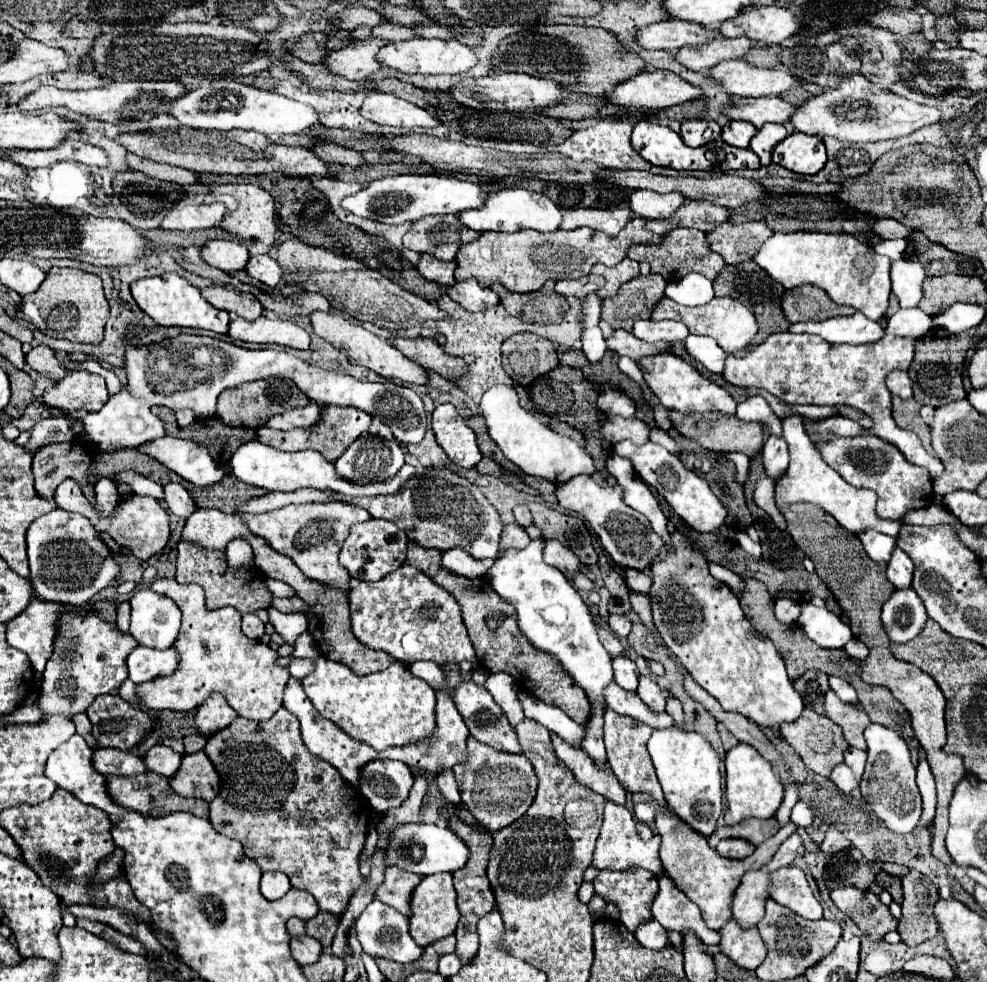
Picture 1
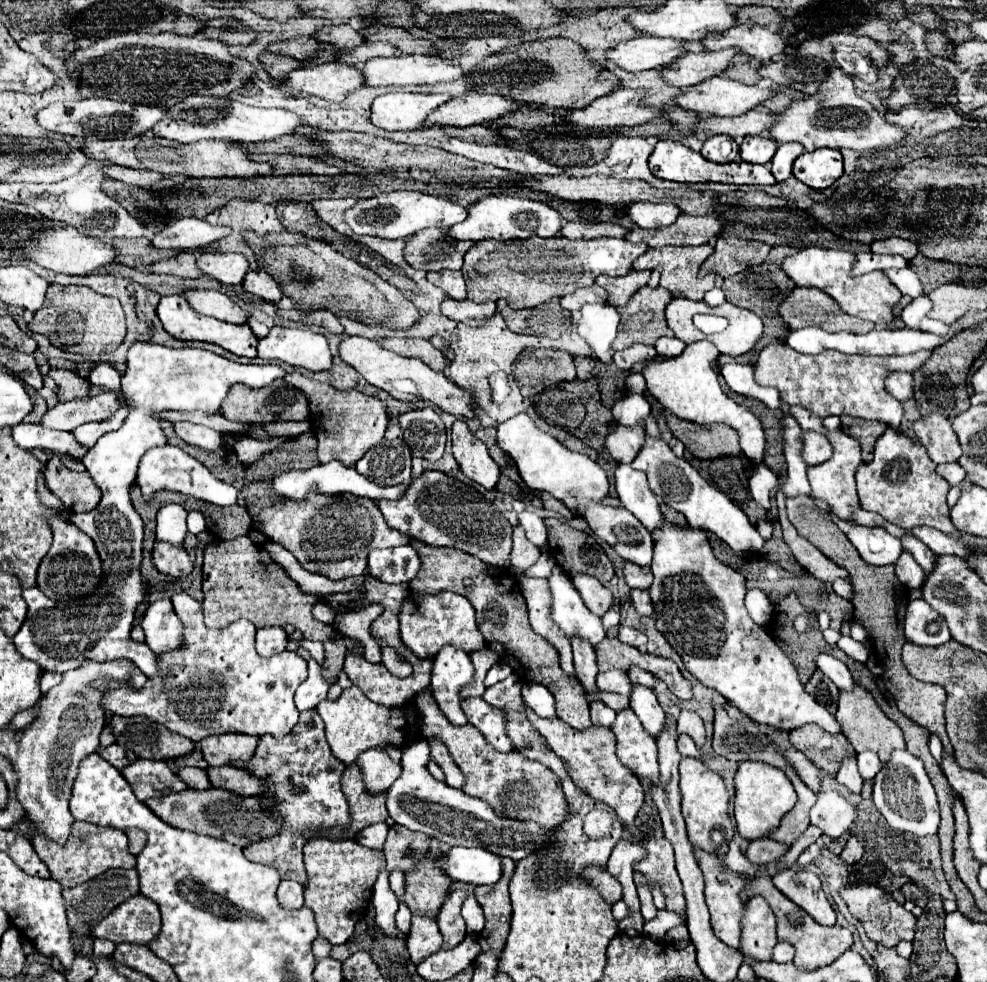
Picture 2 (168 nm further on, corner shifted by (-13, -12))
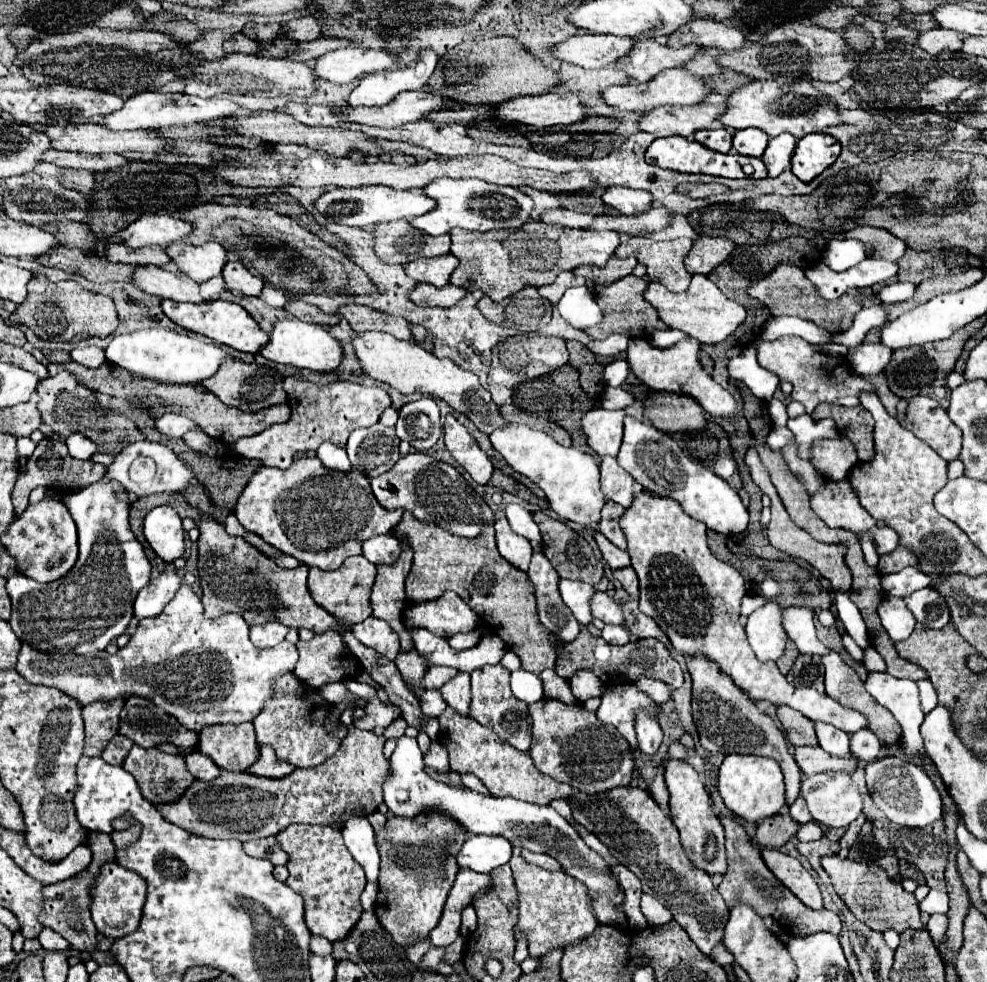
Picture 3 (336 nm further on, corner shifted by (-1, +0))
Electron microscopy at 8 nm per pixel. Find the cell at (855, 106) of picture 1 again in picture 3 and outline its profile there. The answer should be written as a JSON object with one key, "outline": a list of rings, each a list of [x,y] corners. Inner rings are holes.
{"outline":[[[752,80],[732,92],[726,100],[726,110],[722,112],[720,120],[724,128],[744,130],[744,128],[760,128],[768,136],[778,136],[782,132],[790,132],[798,140],[810,132],[824,132],[828,126],[838,126],[836,104],[822,96],[810,80],[802,80],[798,84],[780,86],[774,80]]]}

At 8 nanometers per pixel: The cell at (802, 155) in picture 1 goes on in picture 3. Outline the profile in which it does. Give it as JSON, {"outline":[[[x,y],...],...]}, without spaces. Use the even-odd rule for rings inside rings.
{"outline":[[[812,132],[804,136],[792,158],[792,172],[802,182],[812,182],[818,174],[822,174],[828,166],[836,162],[840,156],[840,142],[830,134]]]}

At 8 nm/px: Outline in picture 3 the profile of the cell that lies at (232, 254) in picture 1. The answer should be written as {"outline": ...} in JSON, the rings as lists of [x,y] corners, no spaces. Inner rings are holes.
{"outline":[[[184,240],[168,244],[164,248],[180,272],[188,274],[196,282],[206,282],[222,274],[226,264],[226,250],[218,242],[206,242],[202,246],[192,246]]]}

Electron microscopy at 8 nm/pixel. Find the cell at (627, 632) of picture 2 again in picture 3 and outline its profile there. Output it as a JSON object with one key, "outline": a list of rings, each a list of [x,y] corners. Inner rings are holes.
{"outline":[[[608,624],[608,626],[602,628],[602,638],[604,638],[608,644],[618,644],[618,646],[630,642],[628,630],[626,630],[624,626],[612,626],[612,624]]]}

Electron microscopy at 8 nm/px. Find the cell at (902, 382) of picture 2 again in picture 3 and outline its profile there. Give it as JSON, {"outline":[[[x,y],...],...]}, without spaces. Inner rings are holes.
{"outline":[[[862,344],[856,350],[850,350],[846,360],[854,368],[856,374],[862,376],[874,376],[884,370],[884,366],[890,362],[892,350],[884,344]]]}

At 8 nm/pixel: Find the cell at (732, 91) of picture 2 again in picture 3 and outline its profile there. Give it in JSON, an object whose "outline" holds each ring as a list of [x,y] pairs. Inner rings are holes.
{"outline":[[[672,68],[656,74],[652,80],[644,84],[626,84],[626,86],[610,86],[600,92],[602,100],[618,110],[628,110],[628,112],[646,112],[656,106],[688,106],[688,104],[698,104],[710,94],[710,86],[706,86],[702,80],[694,78],[682,68]]]}

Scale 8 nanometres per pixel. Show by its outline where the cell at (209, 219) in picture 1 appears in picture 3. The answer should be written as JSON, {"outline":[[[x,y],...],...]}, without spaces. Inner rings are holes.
{"outline":[[[144,214],[122,230],[122,244],[128,248],[166,246],[180,240],[192,230],[192,224],[172,218],[168,214]]]}

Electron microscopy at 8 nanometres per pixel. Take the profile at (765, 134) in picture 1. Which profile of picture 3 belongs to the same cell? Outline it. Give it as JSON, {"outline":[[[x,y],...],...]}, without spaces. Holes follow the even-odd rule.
{"outline":[[[780,134],[770,140],[770,144],[762,156],[762,162],[768,168],[768,176],[780,176],[790,166],[796,144],[798,144],[798,140],[792,134]]]}

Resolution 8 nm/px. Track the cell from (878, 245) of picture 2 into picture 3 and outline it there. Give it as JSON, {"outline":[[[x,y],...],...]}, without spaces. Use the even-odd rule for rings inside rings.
{"outline":[[[858,226],[854,230],[850,230],[846,234],[846,238],[856,238],[864,244],[864,250],[866,250],[866,256],[870,258],[882,258],[882,260],[892,260],[896,262],[898,258],[904,256],[904,250],[906,250],[906,244],[892,236],[890,232],[886,230],[880,230],[880,228],[868,228],[868,226]]]}

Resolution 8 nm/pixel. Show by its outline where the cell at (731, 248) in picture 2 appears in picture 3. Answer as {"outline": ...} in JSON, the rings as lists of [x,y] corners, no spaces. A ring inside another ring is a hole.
{"outline":[[[700,236],[692,250],[688,252],[684,266],[690,274],[708,274],[712,272],[730,252],[734,250],[734,242],[728,238],[708,238]]]}

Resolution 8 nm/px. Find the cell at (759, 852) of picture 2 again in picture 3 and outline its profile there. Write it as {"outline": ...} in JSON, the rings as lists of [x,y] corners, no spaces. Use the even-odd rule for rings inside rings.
{"outline":[[[776,814],[760,822],[756,830],[756,840],[764,848],[778,848],[786,844],[798,832],[798,824],[788,814]]]}

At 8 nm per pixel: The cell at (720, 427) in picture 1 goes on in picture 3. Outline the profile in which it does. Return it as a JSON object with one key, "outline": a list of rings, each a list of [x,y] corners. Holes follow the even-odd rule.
{"outline":[[[650,392],[644,400],[644,418],[662,432],[700,430],[706,426],[704,410],[690,396]]]}

